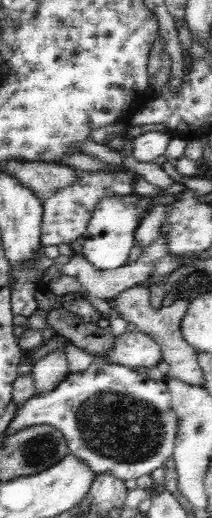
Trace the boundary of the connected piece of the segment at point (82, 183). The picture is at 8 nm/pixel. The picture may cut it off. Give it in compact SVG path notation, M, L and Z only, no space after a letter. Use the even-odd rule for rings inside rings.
M77 171L79 179L73 181L70 186L56 190L43 204L43 217L41 224L41 243L45 246L59 246L77 241L87 229L88 221L92 218L92 212L100 199L107 195L118 194L126 196L131 194L131 179L133 175L127 175L123 171L115 173L81 173Z

